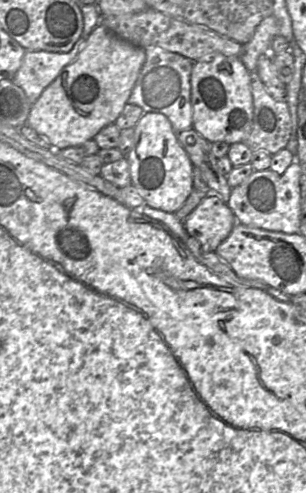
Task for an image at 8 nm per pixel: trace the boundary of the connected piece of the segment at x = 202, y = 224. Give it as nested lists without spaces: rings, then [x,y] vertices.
[[[210,192],[184,220],[184,227],[205,250],[215,251],[236,223],[237,219],[228,204]]]

